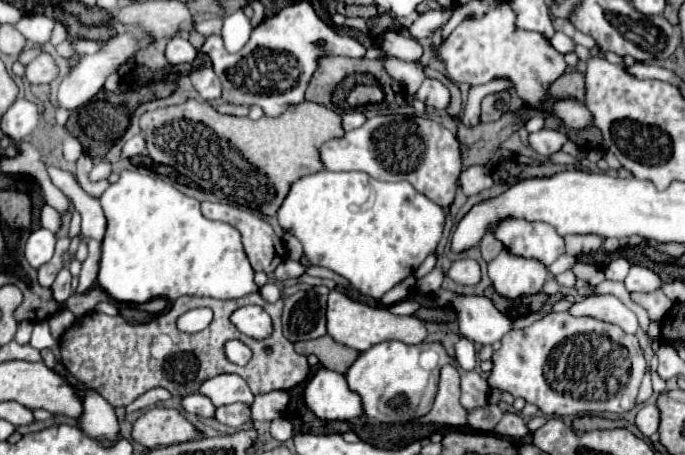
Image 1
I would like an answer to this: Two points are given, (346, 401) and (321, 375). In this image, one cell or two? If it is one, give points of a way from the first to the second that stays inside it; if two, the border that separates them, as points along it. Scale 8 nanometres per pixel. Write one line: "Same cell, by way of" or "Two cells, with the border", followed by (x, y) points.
Same cell, by way of (335, 392)

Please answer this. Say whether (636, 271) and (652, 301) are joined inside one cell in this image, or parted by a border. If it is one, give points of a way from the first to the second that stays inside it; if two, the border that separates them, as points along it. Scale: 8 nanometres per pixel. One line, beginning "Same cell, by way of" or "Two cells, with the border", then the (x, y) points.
Two cells, with the border (630, 293), (647, 293), (654, 292), (658, 289), (662, 289)

